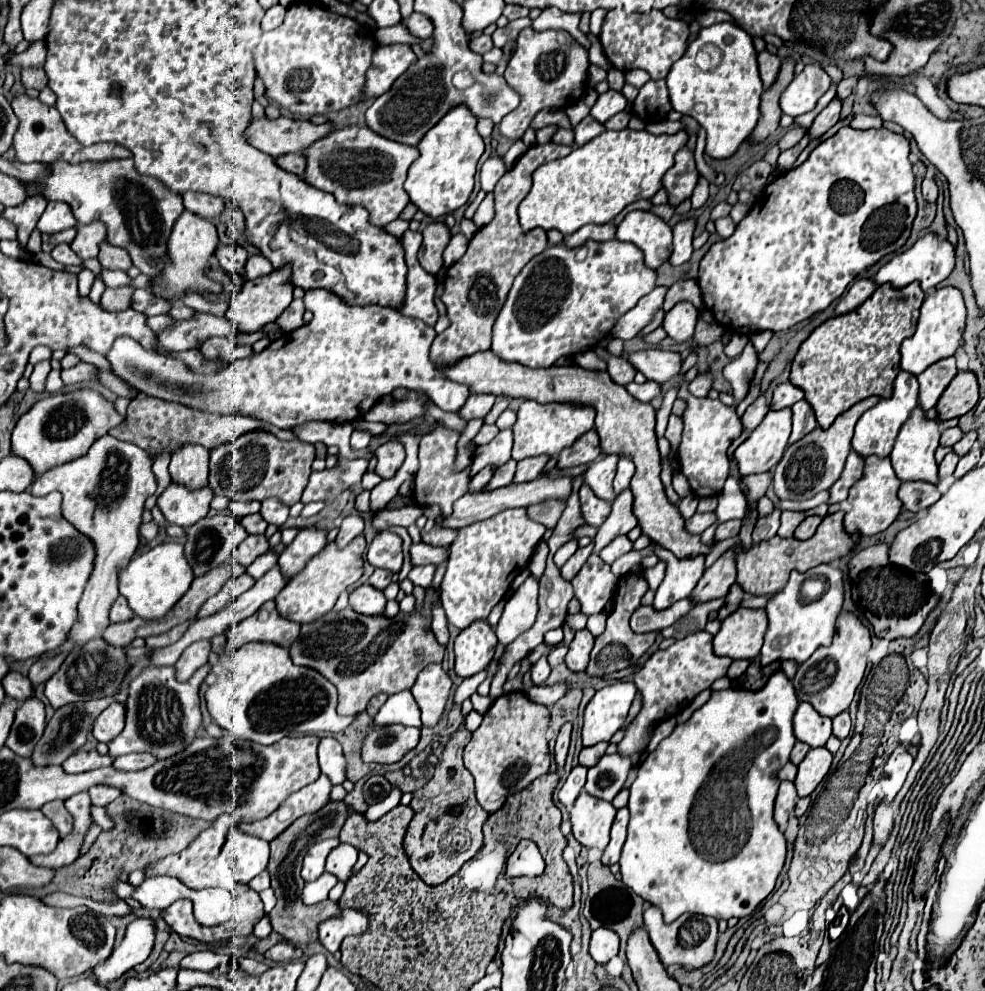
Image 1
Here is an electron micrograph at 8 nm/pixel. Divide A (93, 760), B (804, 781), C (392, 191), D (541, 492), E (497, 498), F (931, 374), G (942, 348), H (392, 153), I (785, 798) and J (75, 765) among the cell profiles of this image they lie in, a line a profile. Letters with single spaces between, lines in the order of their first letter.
A J
B
C H
D E
F
G
I

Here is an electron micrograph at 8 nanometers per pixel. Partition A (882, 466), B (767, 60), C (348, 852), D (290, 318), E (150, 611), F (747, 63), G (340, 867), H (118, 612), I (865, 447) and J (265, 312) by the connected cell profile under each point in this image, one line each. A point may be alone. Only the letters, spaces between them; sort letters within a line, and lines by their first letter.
A
B
C G
D
E
F
H
I
J

